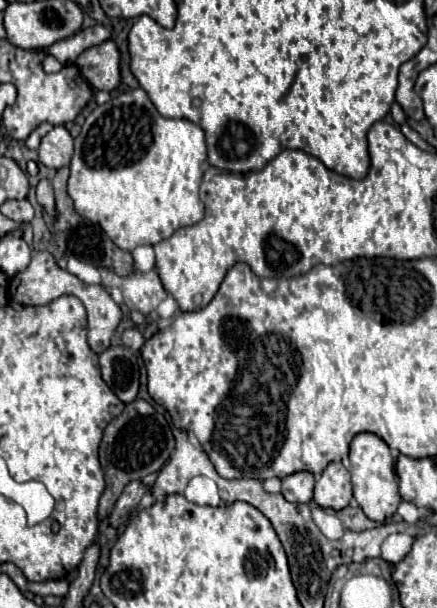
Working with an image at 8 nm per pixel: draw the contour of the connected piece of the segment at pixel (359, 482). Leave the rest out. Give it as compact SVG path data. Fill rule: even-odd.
M363 432L353 438L349 460L351 460L353 498L359 502L359 506L363 508L367 518L371 518L375 522L387 522L401 504L397 474L395 474L395 460L393 460L389 446L379 436Z

